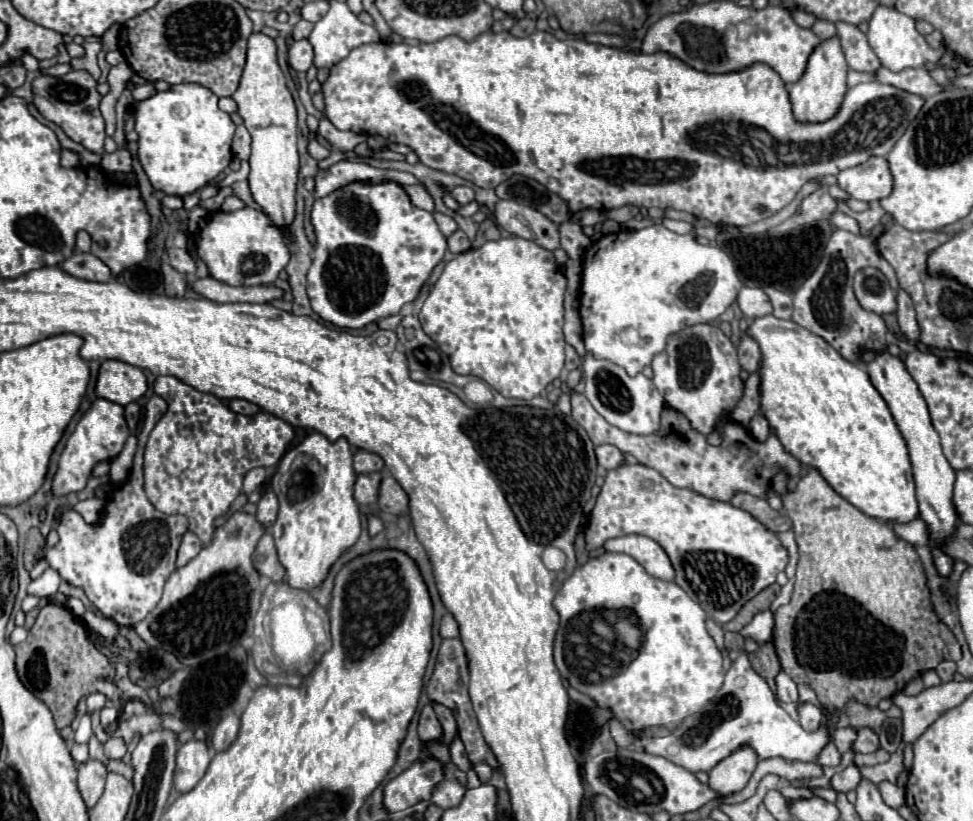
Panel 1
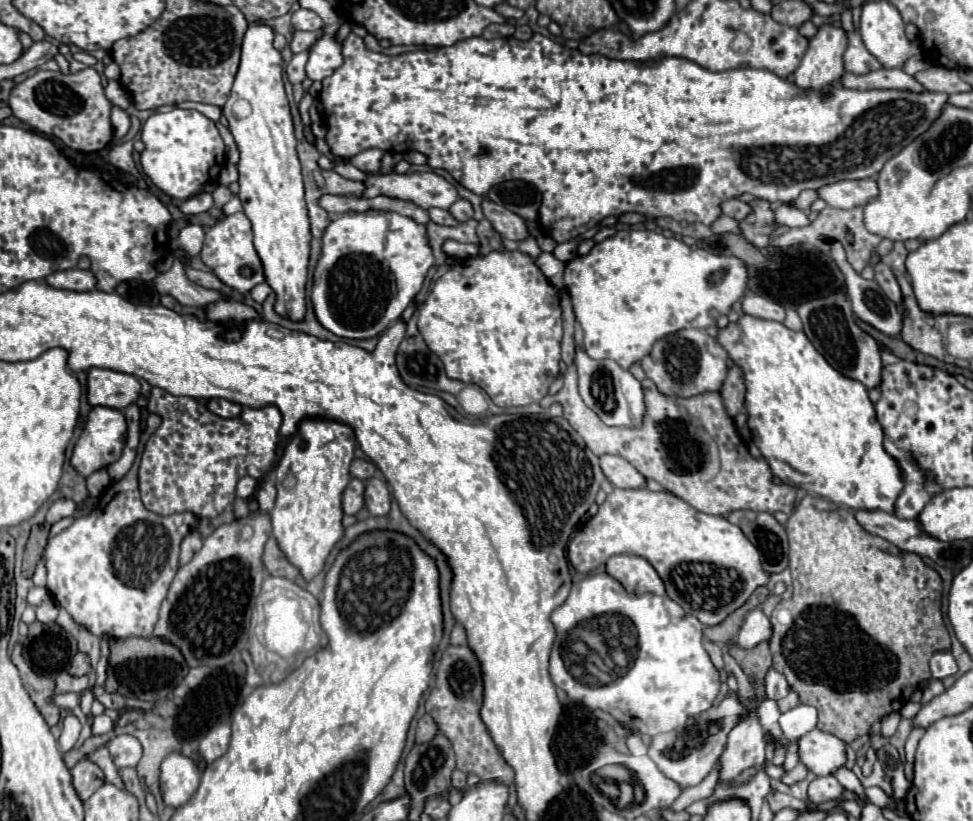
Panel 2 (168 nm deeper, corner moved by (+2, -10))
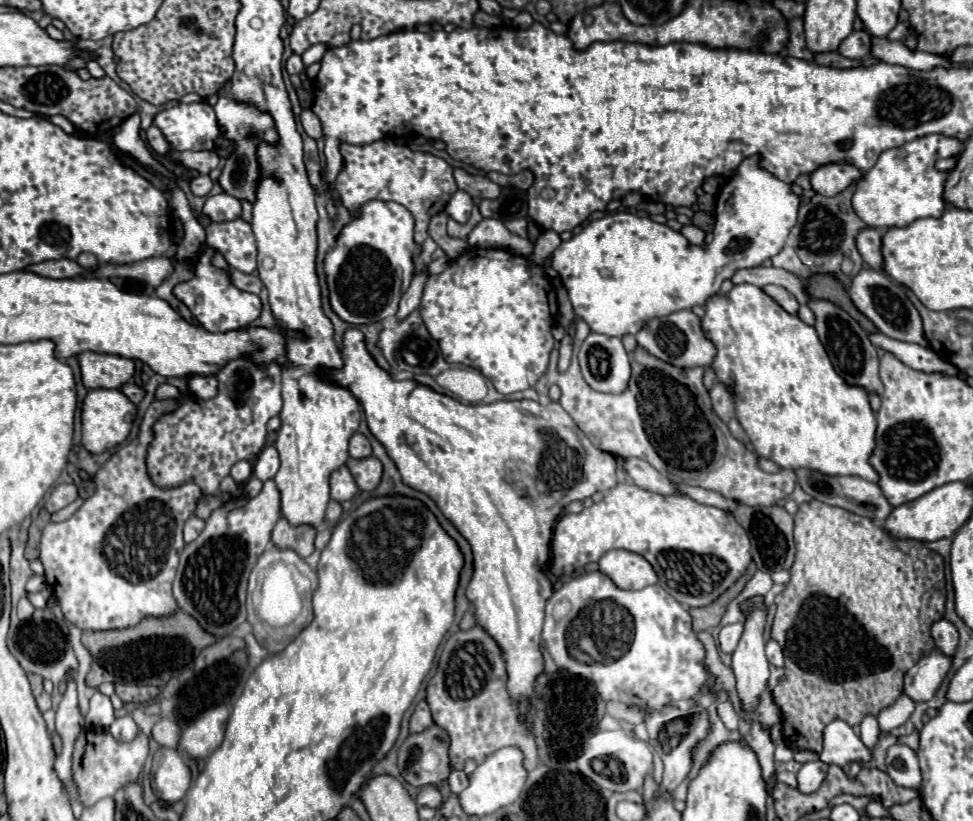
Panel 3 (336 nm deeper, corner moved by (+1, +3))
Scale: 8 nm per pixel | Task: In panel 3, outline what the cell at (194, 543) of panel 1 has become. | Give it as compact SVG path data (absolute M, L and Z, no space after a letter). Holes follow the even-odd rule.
M192 515L192 517L186 521L186 525L184 525L184 541L186 541L186 543L194 541L194 539L202 533L202 529L204 529L204 521L198 519L196 515Z

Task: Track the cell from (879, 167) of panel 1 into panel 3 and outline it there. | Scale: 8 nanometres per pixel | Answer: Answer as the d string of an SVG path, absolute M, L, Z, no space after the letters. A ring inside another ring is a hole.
M832 163L832 165L824 165L824 167L816 169L810 175L810 183L816 193L826 195L826 197L834 197L834 195L842 193L844 189L848 189L848 185L852 181L858 181L860 177L862 177L862 171L856 169L854 165Z

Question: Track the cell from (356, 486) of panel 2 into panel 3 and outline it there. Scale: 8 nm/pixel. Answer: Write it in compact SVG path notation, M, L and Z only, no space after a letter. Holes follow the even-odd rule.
M346 465L336 469L336 473L332 473L330 491L332 491L332 499L336 499L338 503L350 501L358 493L358 485L356 485L356 481L354 481L354 477Z

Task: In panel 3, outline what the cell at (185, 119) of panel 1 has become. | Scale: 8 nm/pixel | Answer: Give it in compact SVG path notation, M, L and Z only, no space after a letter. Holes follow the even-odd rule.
M206 103L174 105L154 115L156 125L168 145L176 153L184 151L212 151L220 137L220 125L214 109Z

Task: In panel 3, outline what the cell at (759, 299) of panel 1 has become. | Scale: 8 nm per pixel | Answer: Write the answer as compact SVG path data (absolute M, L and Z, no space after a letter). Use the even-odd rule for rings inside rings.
M766 285L766 287L762 287L762 291L764 291L766 295L770 295L782 309L786 309L786 311L792 313L792 315L796 315L796 311L798 311L798 301L796 301L796 297L794 297L792 293L788 293L784 287Z

